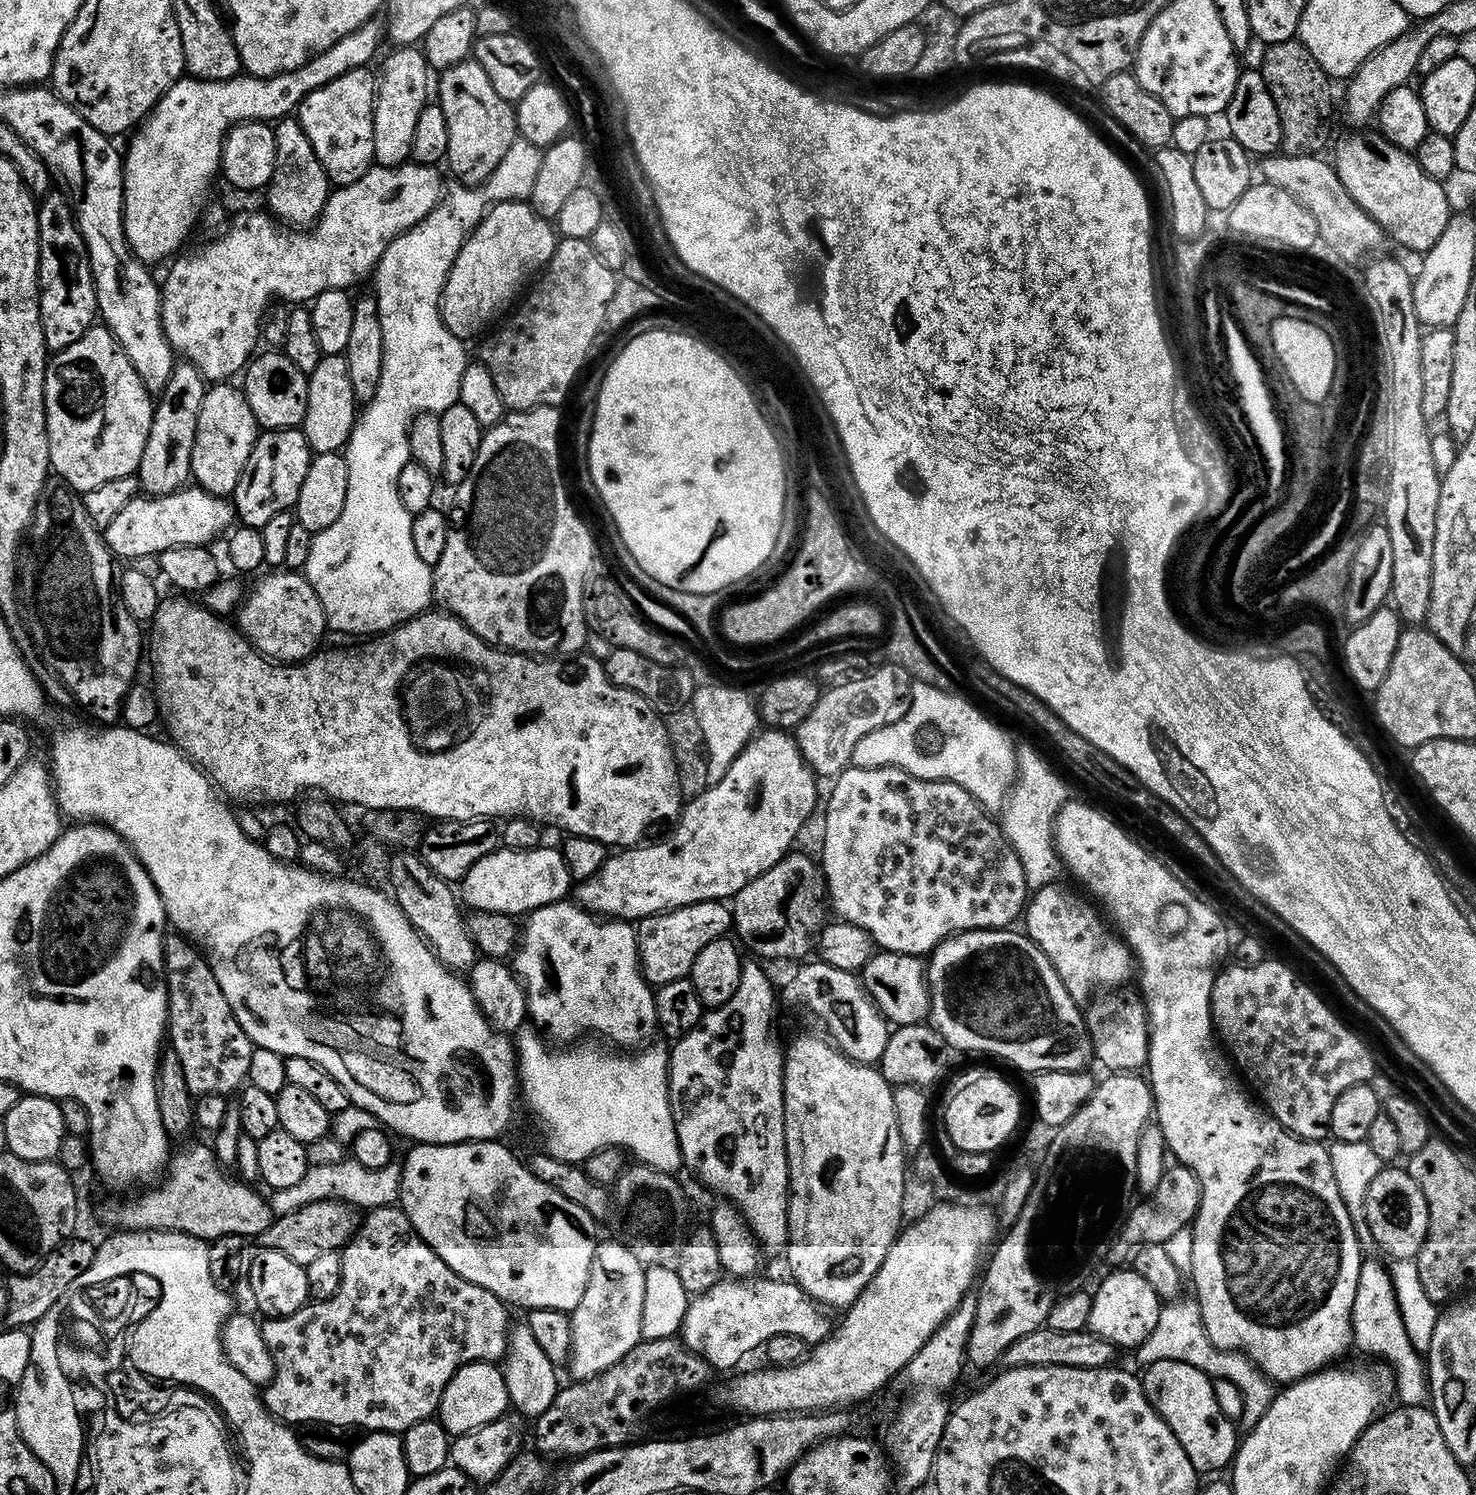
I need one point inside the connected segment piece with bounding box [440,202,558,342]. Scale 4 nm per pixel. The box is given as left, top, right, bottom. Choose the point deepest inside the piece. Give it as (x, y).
(513, 245)

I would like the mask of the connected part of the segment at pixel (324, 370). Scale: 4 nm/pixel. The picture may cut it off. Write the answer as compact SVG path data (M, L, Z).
M324 356L308 381L308 413L302 429L313 453L316 456L343 453L348 447L352 431L356 429L357 419L358 403L346 356Z

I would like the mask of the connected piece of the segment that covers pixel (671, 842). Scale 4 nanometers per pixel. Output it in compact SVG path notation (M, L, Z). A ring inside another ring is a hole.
M768 728L765 729L766 732L761 731L753 740L751 740L747 747L745 747L744 752L740 755L742 757L742 764L740 764L740 766L737 766L737 764L733 763L734 767L736 767L736 776L734 776L734 774L729 774L727 773L727 775L725 776L725 778L721 781L719 781L716 785L713 785L710 789L706 790L706 792L704 792L704 794L702 794L701 796L695 796L691 799L689 805L688 803L685 805L685 808L681 811L681 816L679 818L679 820L677 821L677 824L675 825L675 832L673 834L672 837L669 838L669 840L666 840L660 844L656 844L654 846L650 846L648 848L644 848L645 846L637 846L633 849L625 849L624 851L615 853L614 855L611 855L608 859L608 861L606 861L605 865L603 866L603 868L601 869L601 871L594 875L593 878L591 878L590 880L585 881L584 883L579 883L577 885L576 888L576 895L578 894L578 898L576 898L577 903L579 904L579 907L583 908L584 911L590 912L593 915L598 915L602 918L605 919L615 919L621 922L639 922L642 920L647 920L648 918L652 917L652 916L659 916L659 915L663 915L665 912L671 912L674 909L682 909L685 908L686 906L690 906L690 905L696 905L696 904L701 904L704 901L721 901L721 902L726 902L732 899L735 899L735 897L746 888L746 886L748 886L750 884L751 881L757 880L758 877L761 877L762 874L764 873L768 873L771 869L774 868L774 866L776 866L778 864L778 862L782 861L785 859L785 857L787 855L789 855L791 853L791 850L793 848L791 848L796 840L799 838L804 826L807 824L808 820L813 816L815 810L816 810L816 806L818 804L818 786L816 783L818 783L818 778L815 774L815 772L809 767L809 765L805 762L804 760L804 756L801 754L801 750L800 748L797 746L795 739L787 732L787 731L783 731L783 730L779 730L776 728ZM758 754L760 754L760 766L762 766L762 776L760 776L760 778L758 778L758 784L756 784L756 782L754 782L754 784L752 784L752 780L750 780L750 776L748 776L748 778L746 778L746 784L740 784L740 788L736 788L736 784L734 784L734 780L736 780L736 778L738 778L738 776L744 776L744 770L746 770L746 772L748 772L748 774L750 774L750 772L752 772L752 760L754 760L754 756L758 756ZM744 796L755 796L755 802L746 802L746 800L748 800L748 798L744 798Z

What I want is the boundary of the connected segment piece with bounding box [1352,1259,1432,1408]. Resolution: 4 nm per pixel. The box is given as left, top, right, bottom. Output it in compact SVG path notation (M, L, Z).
M1369 1259L1360 1271L1358 1294L1352 1311L1352 1334L1357 1349L1360 1347L1368 1356L1381 1356L1384 1359L1381 1361L1390 1365L1396 1378L1398 1400L1403 1407L1422 1408L1429 1403L1432 1385L1428 1378L1428 1365L1410 1338L1405 1336L1392 1276L1389 1269L1376 1260Z

